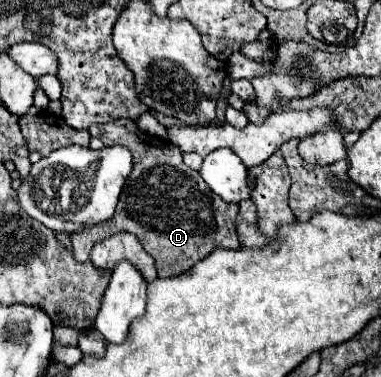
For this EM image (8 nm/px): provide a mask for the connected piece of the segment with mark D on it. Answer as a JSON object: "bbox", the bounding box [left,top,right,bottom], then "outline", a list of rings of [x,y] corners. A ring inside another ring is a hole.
{"bbox":[70,119,240,277],"outline":[[[118,119],[104,125],[94,125],[90,127],[90,133],[98,137],[106,147],[126,145],[132,151],[134,167],[120,195],[114,217],[70,235],[76,261],[88,261],[94,243],[118,231],[128,231],[138,237],[146,253],[154,257],[158,277],[174,277],[188,271],[216,247],[240,249],[236,235],[238,205],[228,205],[226,201],[222,201],[222,197],[218,197],[206,185],[198,171],[184,165],[178,147],[154,135],[142,133],[134,119]]]}

